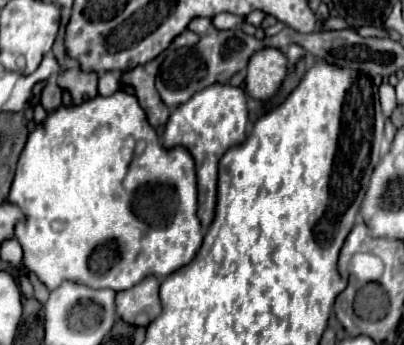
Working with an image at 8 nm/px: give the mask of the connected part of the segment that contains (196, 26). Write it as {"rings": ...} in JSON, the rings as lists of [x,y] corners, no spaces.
{"rings":[[[194,18],[194,20],[190,22],[188,30],[192,30],[192,32],[198,34],[198,36],[202,36],[202,34],[206,34],[206,32],[210,30],[210,26],[212,26],[212,18]]]}

